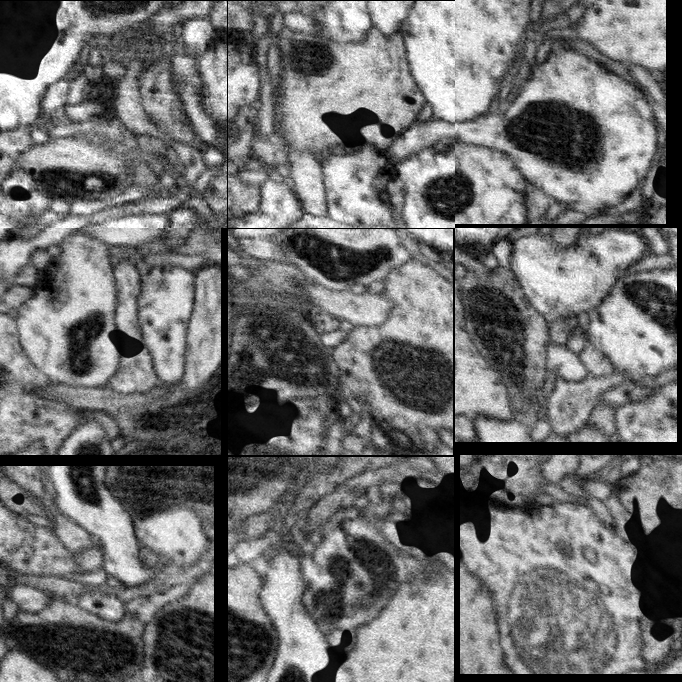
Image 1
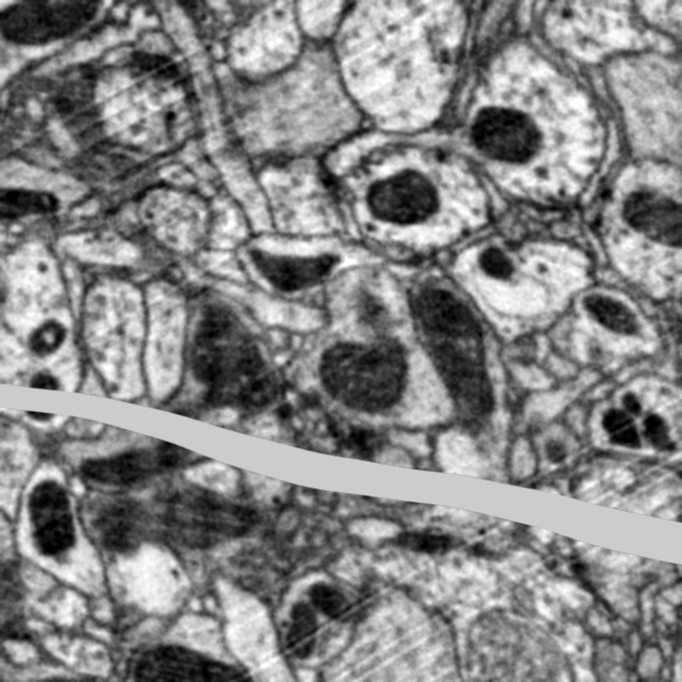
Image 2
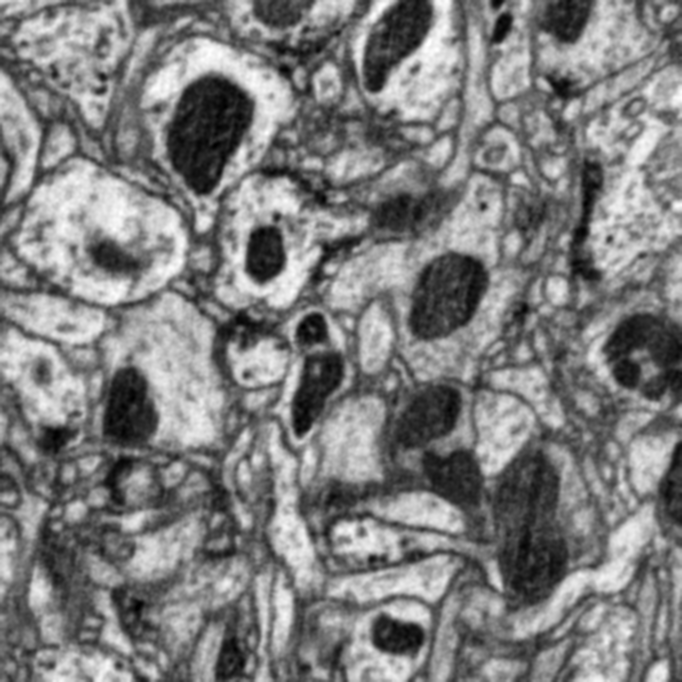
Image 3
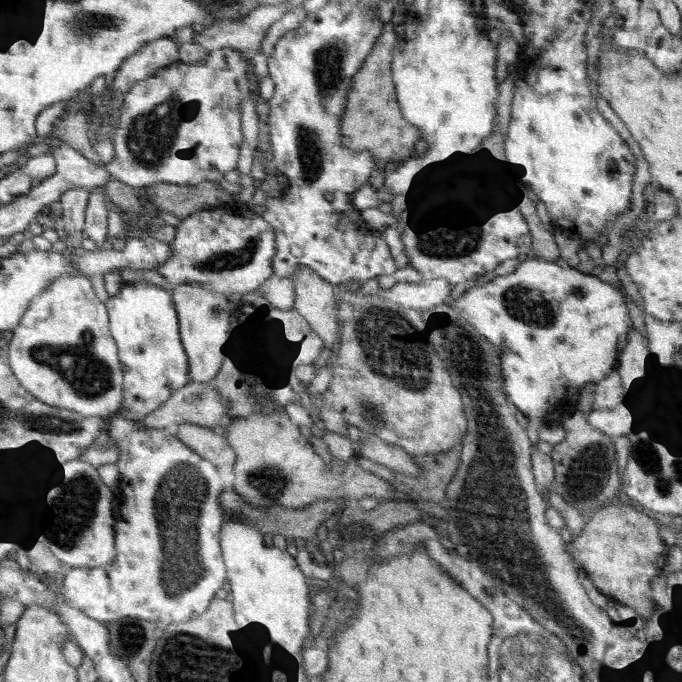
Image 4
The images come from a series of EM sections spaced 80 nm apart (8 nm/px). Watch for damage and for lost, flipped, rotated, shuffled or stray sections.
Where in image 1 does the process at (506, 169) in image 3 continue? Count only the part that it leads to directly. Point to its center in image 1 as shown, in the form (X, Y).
(568, 409)

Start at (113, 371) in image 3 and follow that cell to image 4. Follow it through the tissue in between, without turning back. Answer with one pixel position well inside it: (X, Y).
(375, 123)

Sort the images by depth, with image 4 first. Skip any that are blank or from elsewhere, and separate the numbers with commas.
4, 2, 1, 3

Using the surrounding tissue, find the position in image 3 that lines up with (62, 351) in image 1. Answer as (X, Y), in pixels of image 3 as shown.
(398, 648)

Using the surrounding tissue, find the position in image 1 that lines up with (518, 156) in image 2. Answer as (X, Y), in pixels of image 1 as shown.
(565, 153)

